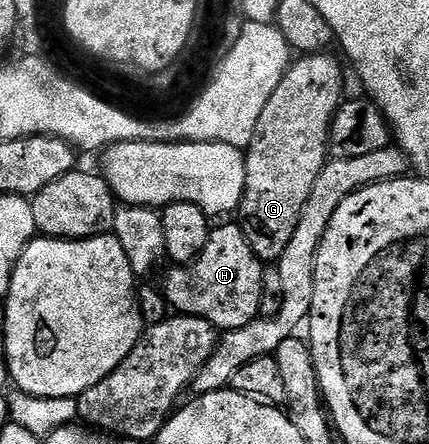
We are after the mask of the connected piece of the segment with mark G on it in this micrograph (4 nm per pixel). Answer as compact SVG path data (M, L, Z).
M304 54L289 64L278 90L270 94L270 102L262 110L254 138L246 149L246 186L238 223L262 262L279 261L282 250L294 238L310 190L314 190L318 174L330 159L332 120L344 100L346 68L328 55Z

